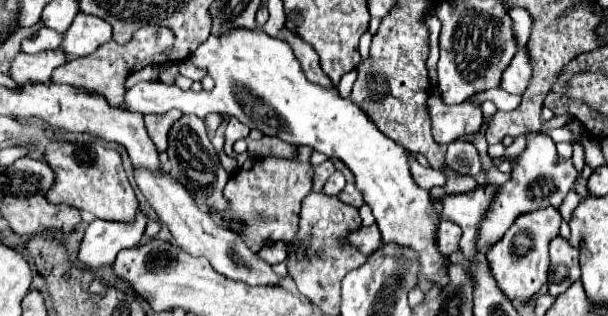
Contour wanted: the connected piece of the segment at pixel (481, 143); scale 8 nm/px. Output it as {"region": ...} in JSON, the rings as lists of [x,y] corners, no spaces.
{"region":[[[484,120],[481,129],[477,134],[475,141],[473,143],[474,146],[477,148],[477,150],[481,152],[481,162],[487,162],[487,156],[489,156],[489,154],[487,153],[488,143],[485,137],[485,130],[487,128],[487,125],[488,122]]]}

